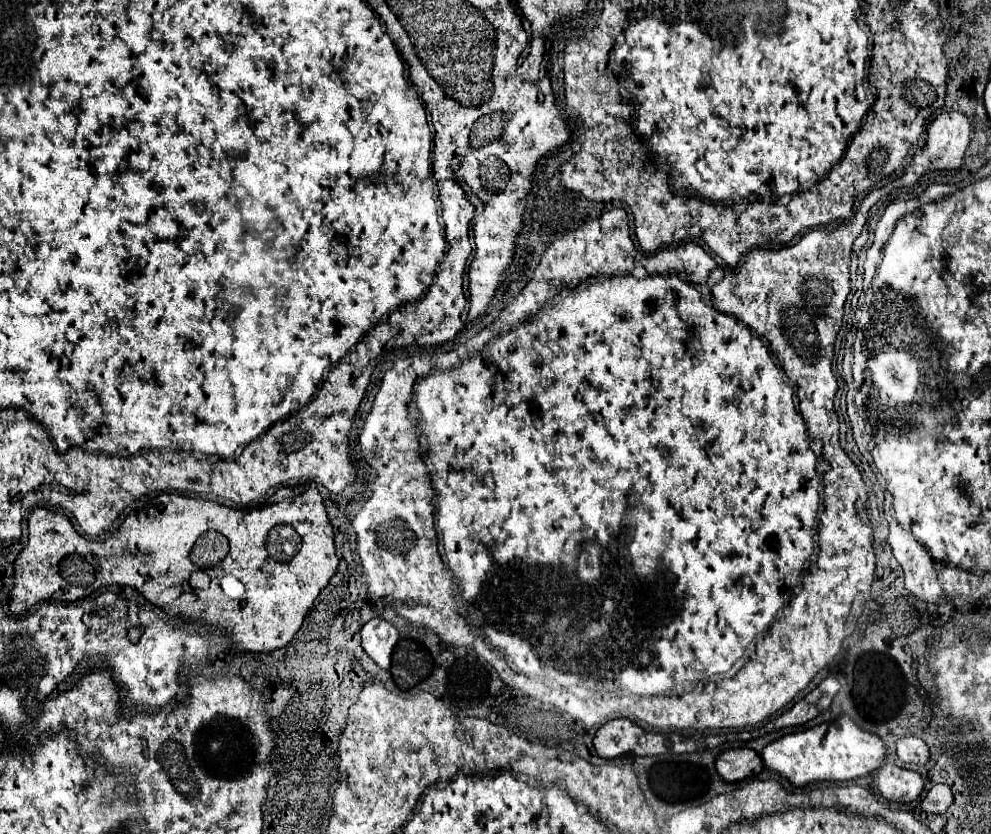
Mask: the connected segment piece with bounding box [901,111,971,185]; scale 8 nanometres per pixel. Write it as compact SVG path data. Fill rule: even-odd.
M951 111L951 113L941 113L939 117L933 119L933 123L927 127L927 143L921 151L915 153L911 165L907 167L905 175L901 177L901 181L905 185L913 185L919 181L921 175L929 173L929 171L949 171L949 169L959 169L963 165L963 155L967 151L967 145L971 141L971 123L969 119L959 113L959 111Z

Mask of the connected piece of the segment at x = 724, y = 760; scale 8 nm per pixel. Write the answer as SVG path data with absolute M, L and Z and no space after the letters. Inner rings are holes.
M727 749L717 757L715 769L723 781L737 783L757 775L763 769L763 761L753 749Z

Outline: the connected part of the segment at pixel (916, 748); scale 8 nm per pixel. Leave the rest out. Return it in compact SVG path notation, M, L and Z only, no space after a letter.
M905 735L897 741L897 757L903 763L925 765L929 759L929 747L915 735Z

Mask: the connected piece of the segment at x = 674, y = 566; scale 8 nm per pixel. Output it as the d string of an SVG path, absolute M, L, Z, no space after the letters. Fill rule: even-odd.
M885 187L885 189L877 189L877 191L871 191L871 193L869 193L869 195L867 195L867 197L865 197L865 199L863 199L863 201L861 201L861 205L859 205L859 211L857 211L857 215L855 215L855 217L853 217L853 221L849 221L849 223L847 223L847 225L841 225L841 227L839 227L839 229L835 229L835 231L823 231L823 229L815 229L815 231L809 231L809 233L807 233L807 235L803 235L803 237L801 237L801 241L799 241L799 243L797 243L797 245L793 245L793 247L787 247L787 249L779 249L779 251L763 251L763 249L757 249L757 251L751 251L751 253L749 253L749 255L747 255L747 257L745 257L745 259L747 259L747 263L743 263L743 267L739 267L739 271L727 271L727 273L725 273L725 277L723 277L723 279L721 279L721 281L719 281L719 283L717 283L717 285L713 285L713 286L708 286L708 283L707 283L707 281L708 281L708 278L709 278L709 275L710 275L710 273L711 273L711 271L713 271L713 269L715 269L715 268L716 268L716 267L717 267L717 264L716 264L716 262L715 262L715 261L714 261L714 259L711 259L711 257L709 257L709 253L707 253L707 251L705 251L705 249L701 249L701 247L699 247L699 245L695 245L695 243L685 243L685 244L681 244L681 247L675 247L675 249L661 249L661 251L657 251L657 253L655 253L655 255L651 255L651 257L647 257L647 259L645 259L645 267L647 267L647 271L649 271L649 273L655 273L655 275L647 275L647 277L645 277L645 279L635 279L635 277L633 277L633 275L615 275L615 273L631 273L631 271L633 271L633 267L635 267L635 245L633 245L633 241L631 241L631 237L629 237L629 225L627 225L627 223L629 223L629 219L627 219L627 213L625 213L625 211L623 211L623 209L611 209L611 211L609 211L609 213L605 213L605 215L601 215L601 217L599 217L599 219L593 219L593 221L587 221L587 223L583 223L583 225L581 225L581 227L579 227L579 229L575 229L575 231L569 231L569 233L565 233L565 235L563 235L563 237L561 237L561 239L557 239L557 241L553 241L553 243L551 243L551 245L549 245L549 247L547 247L547 249L545 249L545 253L543 253L543 257L541 257L541 261L539 261L539 265L537 265L537 269L535 269L535 273L533 273L533 279L531 279L531 281L529 281L529 283L527 283L527 285L525 285L525 287L523 287L523 291L521 291L521 293L519 293L519 295L517 295L517 297L515 297L515 299L513 299L513 301L511 301L511 303L509 303L509 307L505 307L505 308L503 308L503 309L501 309L501 310L500 310L500 313L499 313L499 316L498 316L498 317L497 317L497 318L496 318L496 319L495 319L495 320L493 320L493 321L491 321L491 324L490 324L490 325L488 325L488 326L487 326L487 327L485 327L485 328L484 328L484 329L483 329L483 330L481 330L481 331L480 331L480 332L479 332L479 333L478 333L478 334L476 334L476 335L475 335L475 336L474 336L474 337L472 337L472 338L470 338L470 339L469 339L469 340L468 340L468 341L466 341L466 342L465 342L465 343L463 343L463 344L462 344L462 345L460 345L460 346L459 346L459 347L458 347L458 348L457 348L457 349L454 349L454 350L451 350L451 351L449 351L449 352L444 352L444 353L435 353L435 352L432 352L432 353L429 353L429 352L425 352L425 353L423 353L423 354L421 354L421 355L418 355L418 356L411 356L411 357L406 357L406 358L403 358L403 359L399 359L399 361L397 361L397 363L395 363L395 365L393 365L393 367L391 367L391 369L389 369L389 371L387 371L387 373L385 373L385 377L383 377L383 381L381 381L381 387L379 387L379 393L377 393L377 397L375 397L375 401L373 401L373 407L371 407L371 411L369 411L369 415L367 415L367 419L365 419L365 427L363 427L363 431L361 431L361 435L359 435L359 445L361 445L361 455L363 455L363 459L365 459L365 461L367 461L367 465L369 465L369 467L371 467L371 469L373 469L373 471L375 471L375 473L377 473L377 479L375 479L375 483L373 483L373 495L372 495L372 491L371 491L371 489L370 489L370 487L369 487L369 485L364 485L364 486L363 486L363 485L361 485L361 486L360 486L360 488L363 488L363 487L364 487L364 488L366 488L366 490L365 490L365 491L350 491L350 490L351 490L351 489L352 489L352 487L353 487L353 485L351 485L351 484L352 484L352 483L353 483L353 482L354 482L354 481L355 481L355 480L356 480L356 478L357 478L357 475L356 475L356 469L355 469L355 479L353 479L353 481L351 481L351 483L349 483L349 485L347 485L347 487L345 487L345 489L343 489L343 493L341 493L341 501L343 501L343 503L349 503L349 505L359 505L359 509L357 509L357 512L358 512L358 511L359 511L359 513L357 513L357 515L355 515L355 517L353 517L353 521L351 521L351 525L353 525L353 531L355 531L355 535L357 535L357 555L359 555L359 559L361 559L361 567L363 567L363 577L365 577L365 581L367 581L367 587L369 587L369 593L373 593L373 595L375 595L375 597L379 597L379 599L385 599L385 603L387 603L387 605L389 605L389 607L391 607L391 609L395 609L395 613L399 613L399 611L397 611L397 607L395 607L395 605L397 605L397 601L409 601L409 603L401 603L401 605L405 605L405 607L403 607L403 611L405 611L405 615L411 615L411 617L413 617L413 619L411 619L411 621L417 621L417 623L423 623L423 625L427 625L427 627L429 627L429 629L433 629L433 631L435 631L435 635L437 635L437 637L439 637L439 639L441 639L441 641L443 641L443 643L447 643L447 645L450 645L450 646L465 646L465 647L471 647L471 648L473 648L473 649L474 649L474 650L475 650L475 652L476 652L476 653L477 653L477 654L478 654L478 655L479 655L479 656L480 656L480 657L482 657L482 658L483 658L483 659L484 659L484 660L485 660L485 661L487 661L487 662L488 662L488 663L489 663L489 664L490 664L490 665L492 665L492 666L493 666L493 667L495 667L495 669L497 669L497 673L499 673L499 677L501 677L501 681L503 681L503 683L505 683L505 685L509 685L509 687L515 687L515 689L519 689L519 693L521 693L521 695L525 695L525 697L531 697L531 699L537 699L537 701L539 701L539 703L545 703L545 705L549 705L549 707L551 707L551 709L553 709L553 711L557 711L557 713L561 713L561 715L565 715L565 717L567 717L567 715L569 715L569 714L568 714L568 713L565 713L565 711L563 711L563 705L565 705L565 701L563 701L563 699L559 699L559 697L557 697L557 691L555 691L555 689L553 689L553 687L557 687L557 685L549 685L549 683L545 683L545 681L549 681L549 679L553 679L553 677L555 677L555 675L561 675L561 673L573 673L573 675L577 675L577 677L579 677L579 679L583 679L583 681L591 681L591 683L595 683L595 685L597 685L597 689L599 689L599 687L609 687L609 689L615 689L615 687L613 687L613 685L617 685L617 687L621 687L621 683L623 683L623 689L625 689L625 691L629 691L629 693L633 693L633 695L639 695L639 697L651 697L651 699L637 699L637 701L635 701L635 703L633 703L633 705L631 705L631 707L629 707L629 709L627 709L627 711L625 711L625 713L623 713L623 717L615 717L615 718L629 718L629 719L633 719L633 717L635 717L635 719L641 719L641 721L645 721L645 723L637 723L637 721L634 721L634 722L635 722L635 723L636 723L636 724L637 724L637 725L639 725L639 726L640 726L640 727L642 727L642 728L643 728L643 729L644 729L644 731L645 731L645 732L653 732L653 733L659 733L659 734L662 734L662 735L668 735L668 734L669 734L669 733L682 733L682 732L684 732L684 731L685 731L685 729L700 729L700 733L707 733L707 730L712 730L712 731L716 731L716 730L718 730L718 729L725 729L725 728L734 728L734 727L735 727L735 728L742 728L742 727L746 727L746 726L752 726L752 725L755 725L755 724L757 724L757 723L759 723L759 721L763 721L763 719L765 719L765 717L767 717L767 715L771 715L771 713L775 713L775 711L779 711L779 709L783 709L783 707L785 707L785 705L787 705L787 703L789 703L789 701L791 701L791 699L793 699L793 697L795 697L795 695L797 695L797 693L799 693L799 691L801 691L801 689L805 689L805 687L807 687L807 685L809 685L809 681L811 681L811 679L813 679L813 677L815 677L815 675L817 675L817 673L819 673L819 671L821 671L821 669L823 669L823 667L825 667L825 665L827 665L827 663L831 663L831 661L833 661L833 657L835 657L835 655L837 655L837 653L839 653L839 649L841 649L841 643L843 643L843 639L845 639L845 637L847 637L847 635L849 635L849 633L851 633L851 631L854 631L854 630L855 630L855 628L856 628L856 627L855 627L855 626L856 626L856 625L855 625L855 624L856 624L856 622L855 622L855 621L859 621L859 617L860 617L860 616L859 616L859 615L861 615L861 613L863 613L863 609L864 609L864 605L865 605L865 601L867 601L867 599L869 599L869 597L870 597L870 594L871 594L871 583L873 583L873 577L875 577L875 553L873 553L873 543L871 543L871 539L873 539L873 529L871 529L871 523L872 523L872 525L873 525L873 521L875 521L875 519L877 519L877 517L879 517L879 515L883 515L883 517L885 517L885 497L887 497L887 495L891 495L891 493L889 493L889 491L887 491L887 481L885 481L885 479L883 479L883 477L881 477L881 475L879 475L879 471L877 471L877 469L875 469L875 465L873 465L873 463L871 463L871 457L869 457L869 455L865 455L865 453L863 453L863 451L859 451L859 447L857 447L857 443L855 443L855 441L854 441L854 439L853 439L853 436L852 436L852 430L851 430L851 426L850 426L850 424L849 424L849 418L848 418L848 415L847 415L847 412L846 412L846 394L847 394L847 390L844 390L844 389L843 389L843 388L844 388L844 387L845 387L845 386L844 386L844 385L843 385L843 384L840 384L840 385L841 385L841 386L839 386L839 389L838 389L838 391L837 391L837 381L835 381L835 375L833 375L833 373L831 373L831 369L832 369L832 364L831 364L831 362L832 362L832 359L833 359L833 355L834 355L834 346L835 346L835 341L836 341L836 337L837 337L837 334L838 334L838 331L839 331L839 330L840 330L840 327L841 327L841 324L842 324L842 319L843 319L843 315L844 315L844 305L845 305L845 302L846 302L846 300L847 300L847 297L848 297L848 295L849 295L849 293L850 293L850 291L851 291L851 287L850 287L850 270L849 270L849 266L850 266L850 259L851 259L851 245L853 245L853 241L855 241L855 239L857 239L857 235L859 235L859 233L861 233L861 229L863 229L863 225L865 225L865 221L867 221L867 213L869 213L869 209L871 209L871 207L873 207L873 205L875 205L875 203L877 203L877 201L879 201L879 199L881 199L881 197L883 197L883 195L885 195L885 191L887 191L887 187ZM599 273L605 273L605 275L613 275L613 277L605 277L605 275L601 275L601 277L597 277L597 279L593 279L593 281L583 281L583 279L589 279L589 277L595 277L595 275L599 275ZM677 273L679 273L679 275L683 275L683 277L685 277L685 279L687 279L687 281L689 281L689 283L695 283L695 285L696 285L696 287L697 287L697 289L698 289L698 288L704 288L704 287L713 287L713 289L711 289L711 297L713 297L713 307L715 307L715 309L719 309L719 311L723 311L723 313L717 313L717 311L715 311L715 309L713 309L713 307L707 307L707 305L705 305L705 303L703 303L703 299L701 299L701 295L699 295L699 291L697 291L697 289L693 289L693 287L691 287L691 285L687 285L687 281L683 281L683 279L681 279L681 277L679 277L679 275L677 275ZM512 313L513 313L513 319L519 319L519 321L525 321L525 319L527 319L527 317L529 317L529 315L531 315L531 313L535 313L535 315L533 315L533 317L529 317L529 319L527 319L527 321L525 321L525 323L520 323L520 322L518 322L518 324L514 324L514 323L515 323L515 322L510 322L510 321L511 321L511 315L512 315ZM731 315L735 315L735 317L737 317L737 319L739 319L739 321L741 321L741 323L745 323L745 325L747 325L747 327L751 327L751 331L753 331L753 333L755 333L755 335L757 335L757 337L753 337L753 335L751 335L751 333L749 333L749 331L747 331L747 329L743 329L743 327L739 327L739 325L737 325L737 321L735 321L735 319L733 319L733 317L731 317ZM759 337L765 337L765 339L767 339L767 341L769 341L769 345L771 345L771 349L773 349L773 351L775 351L775 355L777 355L777 359L779 359L779 363L781 363L781 367L783 367L783 371L785 371L785 375L787 375L787 377L789 377L789 381L793 381L793 385L797 385L797 397L799 397L799 410L798 410L798 408L797 408L797 407L796 407L796 405L795 405L795 403L793 403L793 387L791 387L791 385L789 385L789 381L787 381L787 379L785 379L785 375L783 375L783 371L781 371L781 369L779 369L779 367L777 367L777 365L775 365L775 363L773 363L773 359L771 359L771 355L769 355L769 347L767 347L767 343L763 343L763 341L761 341L761 339L759 339ZM809 435L819 435L819 437L821 437L821 438L820 438L820 444L816 444L816 451L813 451L813 449L812 449L812 448L811 448L811 443L813 443L813 442L814 442L814 441L813 441L813 440L812 440L812 438L810 438L810 436L809 436ZM673 689L677 689L677 691L679 691L679 695L667 695L667 697L653 697L653 695L665 695L665 693L669 693L669 691L673 691Z

